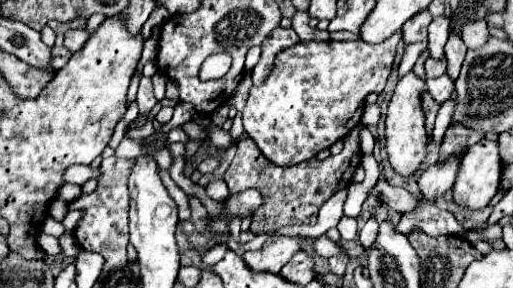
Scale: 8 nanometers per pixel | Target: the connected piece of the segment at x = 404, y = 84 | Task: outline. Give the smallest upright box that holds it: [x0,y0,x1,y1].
[386,72,426,176]

